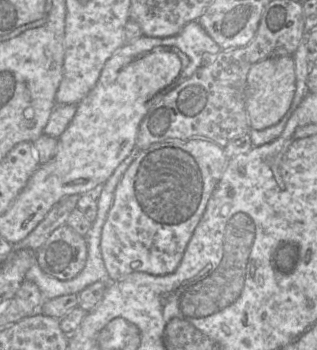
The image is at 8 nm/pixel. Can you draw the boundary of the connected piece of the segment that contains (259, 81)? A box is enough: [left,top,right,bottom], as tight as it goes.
[246,56,296,130]

